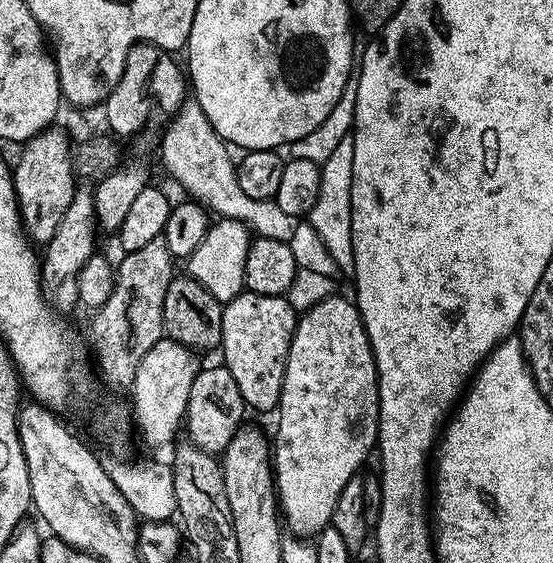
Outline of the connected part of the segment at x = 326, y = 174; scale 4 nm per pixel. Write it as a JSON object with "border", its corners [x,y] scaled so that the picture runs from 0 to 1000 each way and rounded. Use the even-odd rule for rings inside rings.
{"border":[[[635,240],[618,245],[597,281],[579,293],[575,359],[568,359],[553,391],[575,409],[575,423],[597,448],[597,458],[615,474],[617,485],[635,485],[640,472],[640,423],[637,421],[637,318],[640,316],[640,252]]]}

